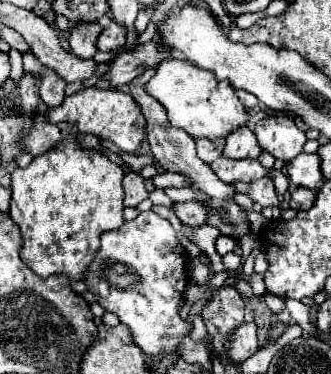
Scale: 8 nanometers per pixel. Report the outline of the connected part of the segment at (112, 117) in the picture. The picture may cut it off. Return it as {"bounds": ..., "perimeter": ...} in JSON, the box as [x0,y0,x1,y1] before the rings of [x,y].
{"bounds":[47,86,145,154],"perimeter":[[[95,86],[83,88],[75,94],[67,96],[63,100],[63,104],[59,104],[57,108],[49,108],[47,120],[53,124],[67,122],[67,124],[77,126],[77,130],[83,134],[95,134],[99,138],[111,140],[127,154],[133,154],[141,146],[141,140],[145,138],[145,134],[141,130],[145,126],[145,118],[141,114],[139,104],[135,104],[135,100],[129,94],[119,92],[115,88],[105,88],[105,90],[95,88]]]}

